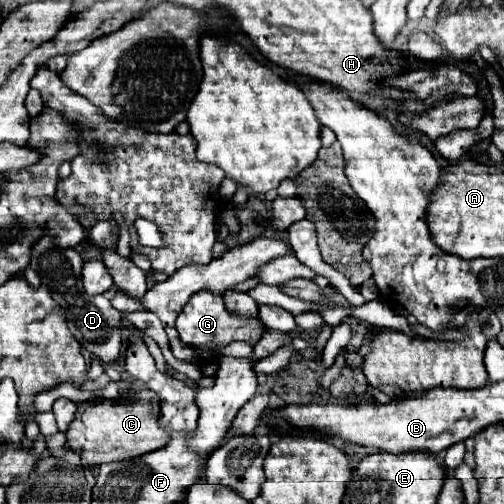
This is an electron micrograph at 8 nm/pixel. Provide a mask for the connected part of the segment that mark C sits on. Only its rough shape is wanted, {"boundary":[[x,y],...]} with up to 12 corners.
{"boundary":[[92,399],[66,431],[88,467],[168,443],[160,401]]}

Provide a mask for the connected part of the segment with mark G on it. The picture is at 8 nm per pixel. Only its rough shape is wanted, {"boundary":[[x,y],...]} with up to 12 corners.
{"boundary":[[198,291],[176,331],[202,361],[232,341],[258,343],[260,319],[240,319],[222,295]]}

